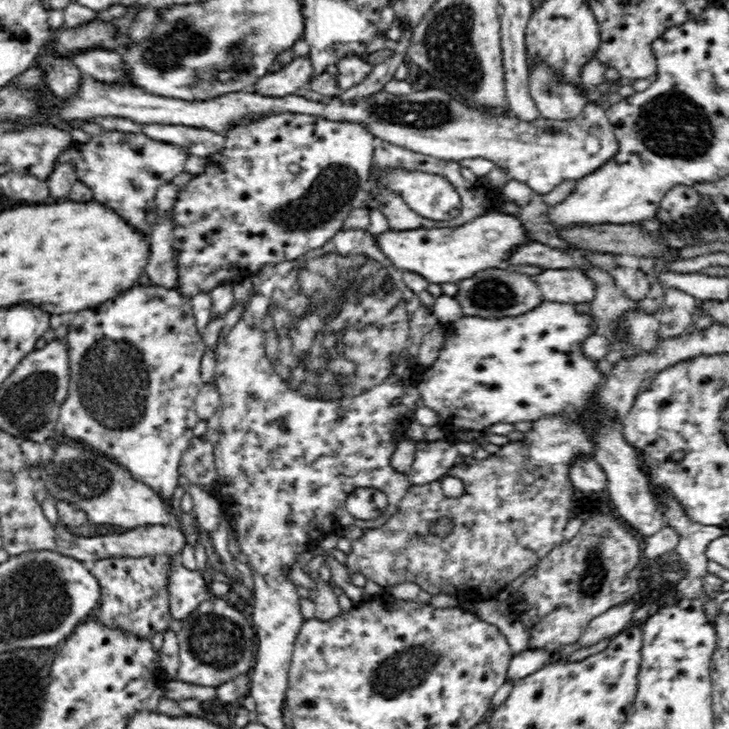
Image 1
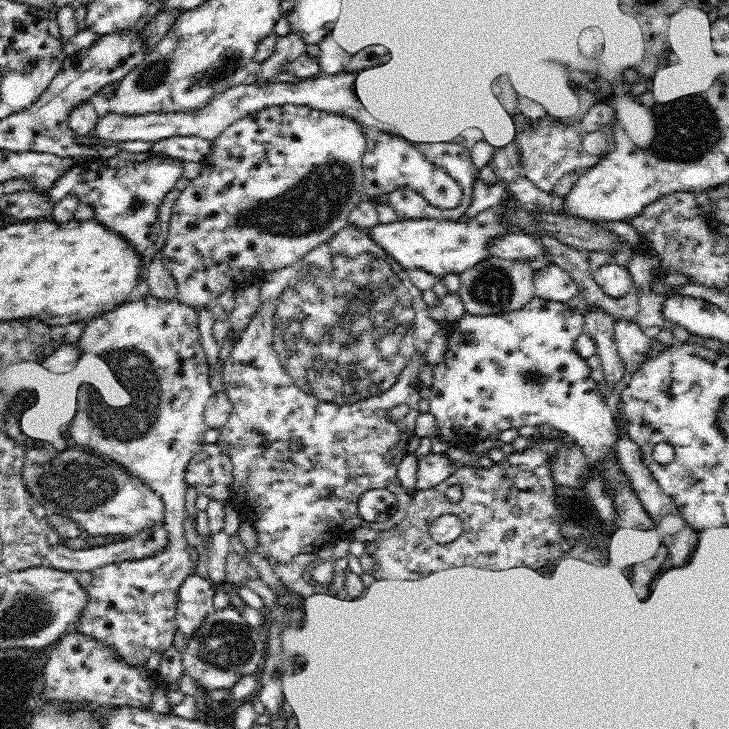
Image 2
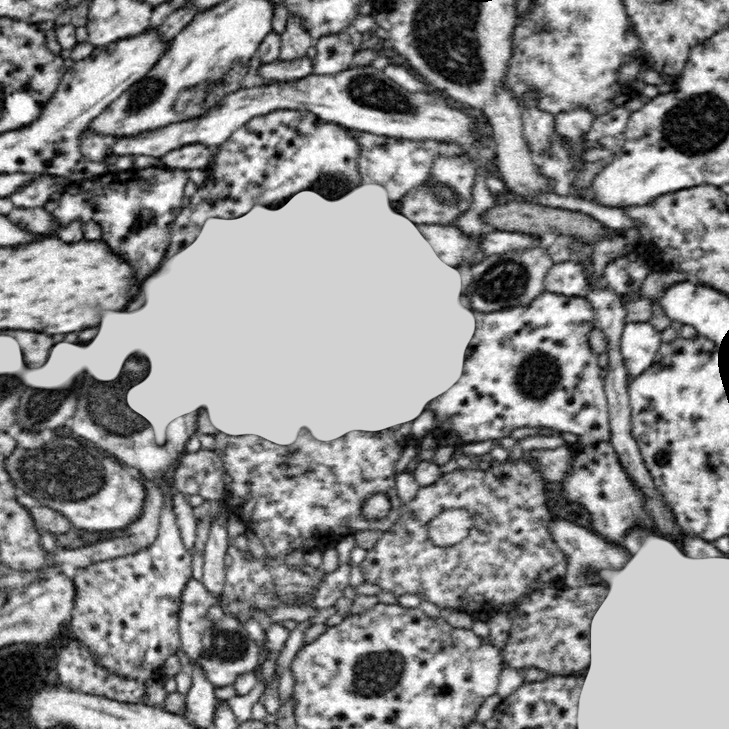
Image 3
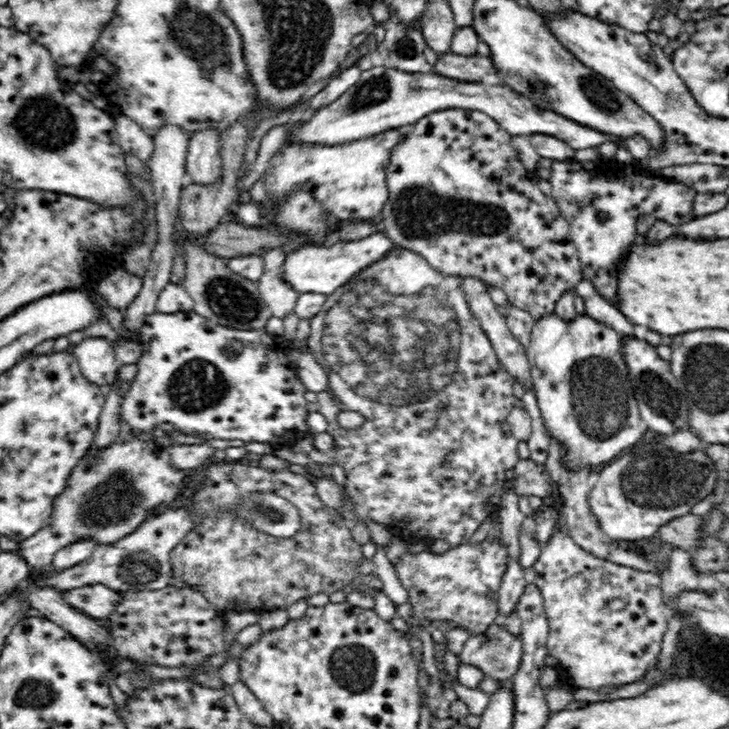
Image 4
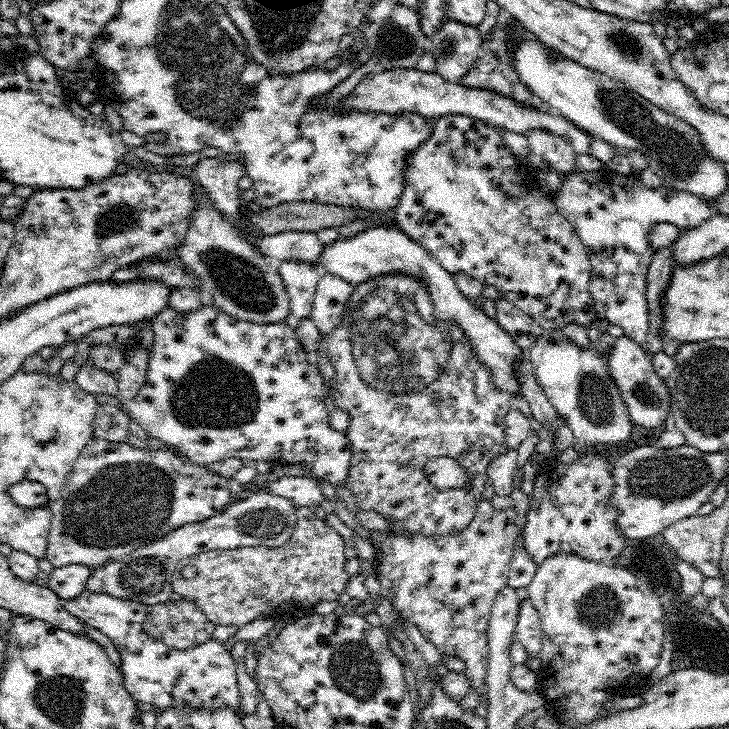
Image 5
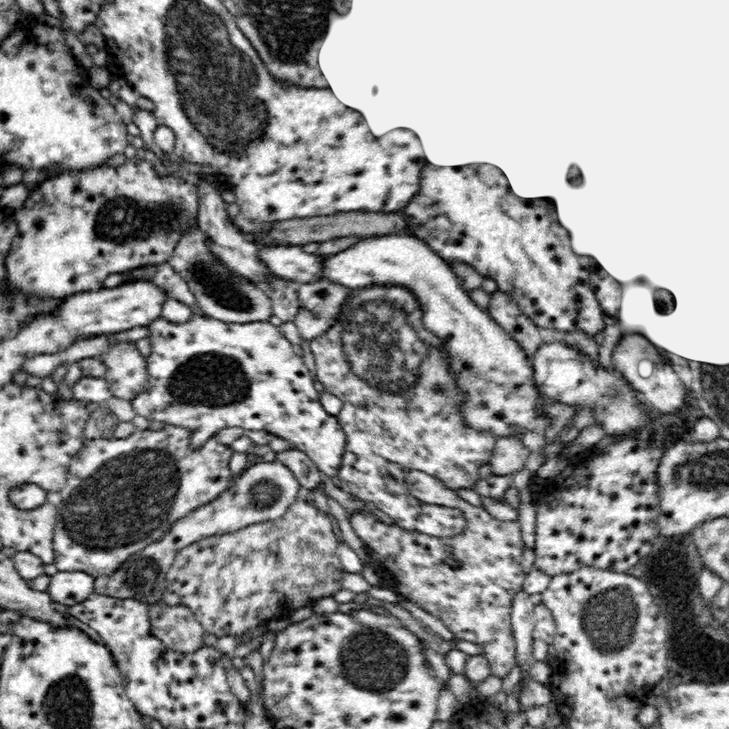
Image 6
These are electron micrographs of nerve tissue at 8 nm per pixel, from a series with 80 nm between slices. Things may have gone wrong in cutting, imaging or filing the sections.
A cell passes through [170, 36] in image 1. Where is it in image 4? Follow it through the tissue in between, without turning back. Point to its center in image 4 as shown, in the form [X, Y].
[530, 60]

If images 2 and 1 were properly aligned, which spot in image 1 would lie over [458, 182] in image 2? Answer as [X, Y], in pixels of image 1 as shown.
[453, 197]

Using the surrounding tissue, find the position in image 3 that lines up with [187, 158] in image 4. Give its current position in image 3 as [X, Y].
[556, 148]

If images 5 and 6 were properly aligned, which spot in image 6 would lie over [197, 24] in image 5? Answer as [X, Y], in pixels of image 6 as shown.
[207, 28]

